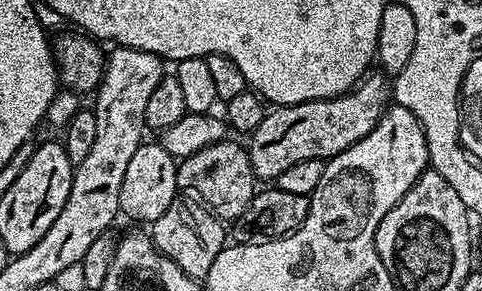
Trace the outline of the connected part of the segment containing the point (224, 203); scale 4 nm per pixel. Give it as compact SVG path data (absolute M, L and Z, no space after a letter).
M233 138L221 140L212 146L204 146L204 150L196 150L196 154L184 158L178 164L178 187L182 190L191 188L195 192L193 195L219 220L238 220L240 214L248 210L248 202L252 202L256 191L256 177L249 151L243 145L241 148Z

